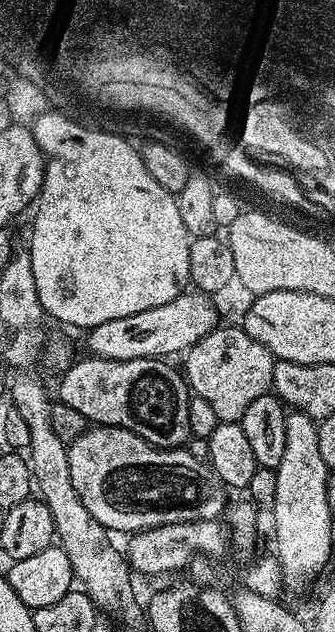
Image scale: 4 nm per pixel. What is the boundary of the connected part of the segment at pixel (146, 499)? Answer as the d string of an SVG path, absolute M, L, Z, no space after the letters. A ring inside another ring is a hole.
M96 424L85 430L68 446L68 459L70 480L74 480L86 512L109 532L216 520L226 508L225 487L187 448L160 450L117 426Z

